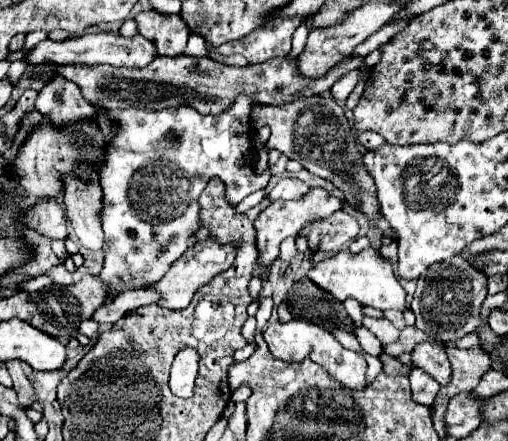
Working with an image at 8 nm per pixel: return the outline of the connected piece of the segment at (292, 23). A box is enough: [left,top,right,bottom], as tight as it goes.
[210,18,302,62]

